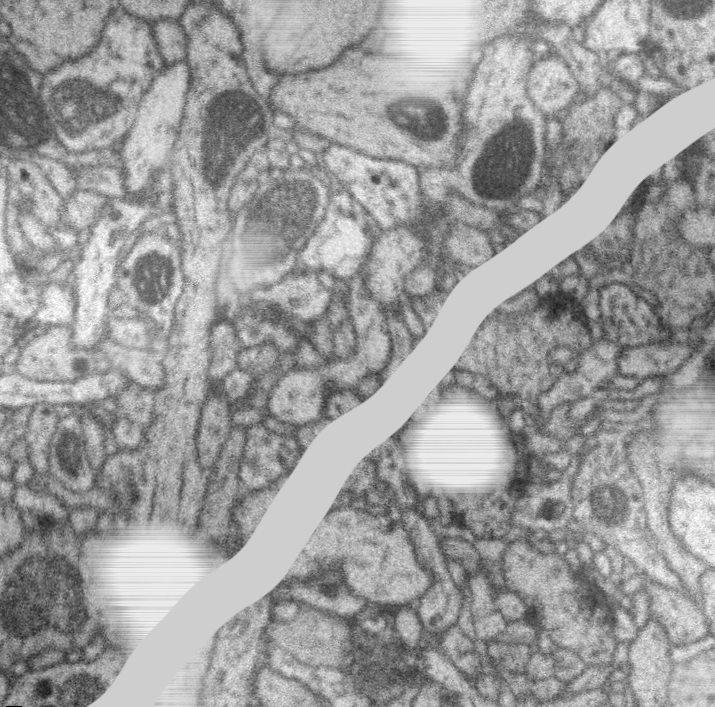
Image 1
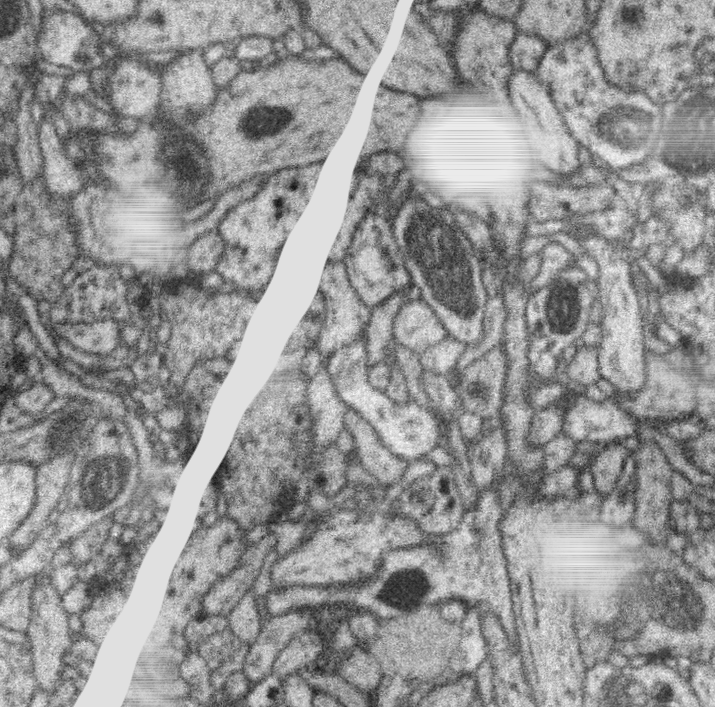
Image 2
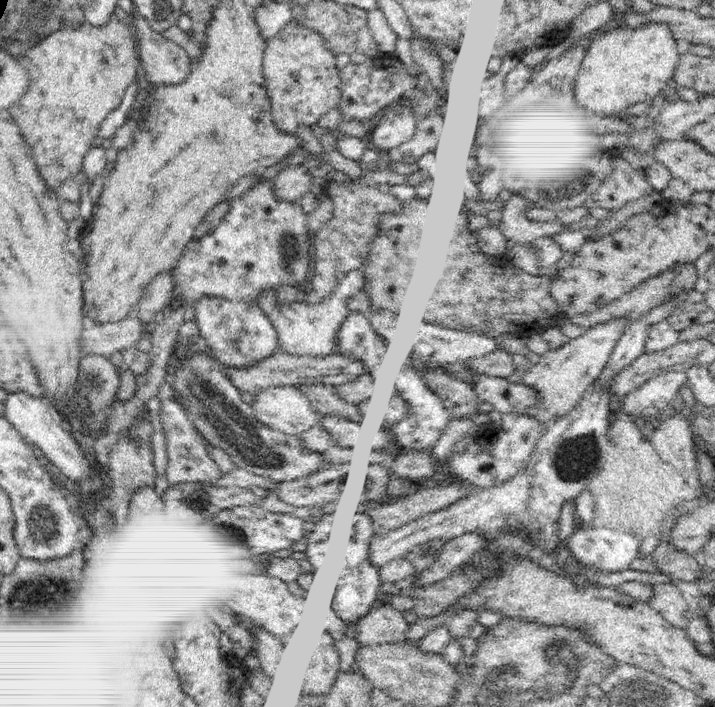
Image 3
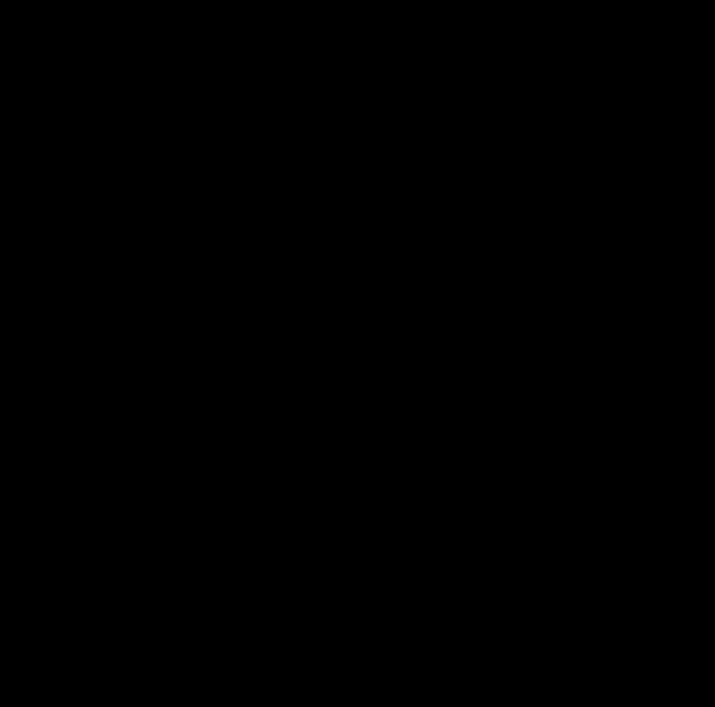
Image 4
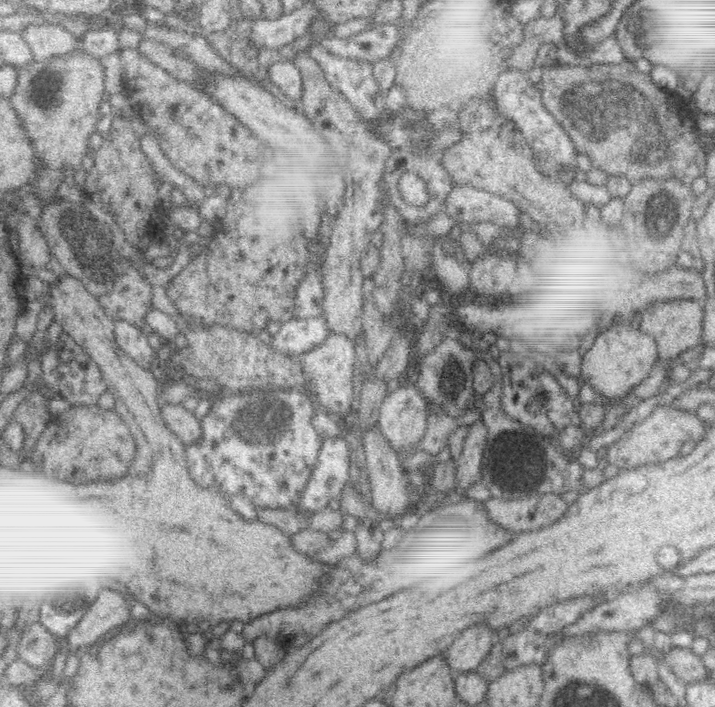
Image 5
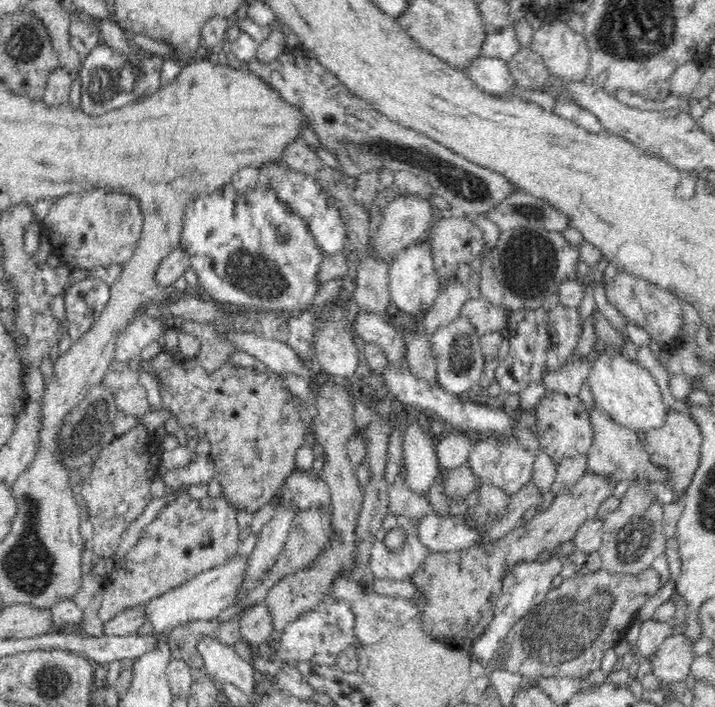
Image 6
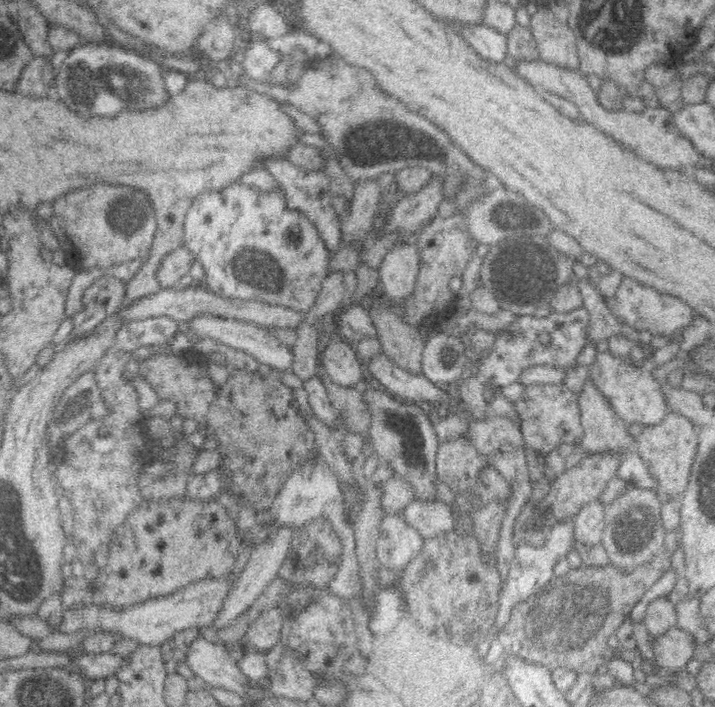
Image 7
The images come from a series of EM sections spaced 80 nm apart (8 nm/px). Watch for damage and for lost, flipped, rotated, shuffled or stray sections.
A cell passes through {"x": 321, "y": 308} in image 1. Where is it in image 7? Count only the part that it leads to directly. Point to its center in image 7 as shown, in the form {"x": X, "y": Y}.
{"x": 397, "y": 275}

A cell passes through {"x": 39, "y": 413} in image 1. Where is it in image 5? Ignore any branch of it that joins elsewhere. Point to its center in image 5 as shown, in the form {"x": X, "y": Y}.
{"x": 655, "y": 211}

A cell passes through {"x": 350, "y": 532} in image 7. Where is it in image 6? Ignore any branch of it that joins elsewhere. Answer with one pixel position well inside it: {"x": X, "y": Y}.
{"x": 305, "y": 490}

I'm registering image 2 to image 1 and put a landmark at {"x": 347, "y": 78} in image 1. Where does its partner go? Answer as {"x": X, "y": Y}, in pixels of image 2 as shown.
{"x": 344, "y": 82}

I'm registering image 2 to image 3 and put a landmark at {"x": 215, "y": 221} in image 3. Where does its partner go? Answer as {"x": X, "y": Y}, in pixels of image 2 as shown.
{"x": 257, "y": 188}

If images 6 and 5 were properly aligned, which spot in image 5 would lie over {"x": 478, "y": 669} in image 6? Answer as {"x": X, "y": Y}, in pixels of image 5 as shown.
{"x": 509, "y": 73}

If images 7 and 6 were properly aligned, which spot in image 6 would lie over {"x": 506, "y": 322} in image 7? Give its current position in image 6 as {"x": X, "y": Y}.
{"x": 514, "y": 318}

